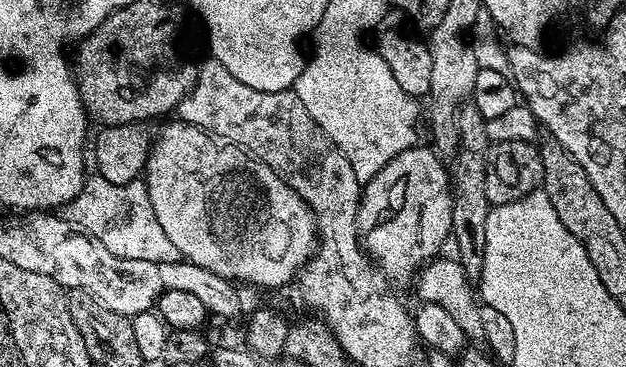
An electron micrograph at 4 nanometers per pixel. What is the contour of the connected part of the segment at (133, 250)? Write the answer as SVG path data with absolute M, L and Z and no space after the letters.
M98 175L86 176L85 186L73 201L64 206L63 213L84 233L99 239L99 243L103 243L103 247L107 247L111 255L119 255L123 259L151 259L155 263L175 263L182 260L175 243L167 239L163 227L159 227L159 219L155 219L144 180L136 179L120 185L109 183Z

